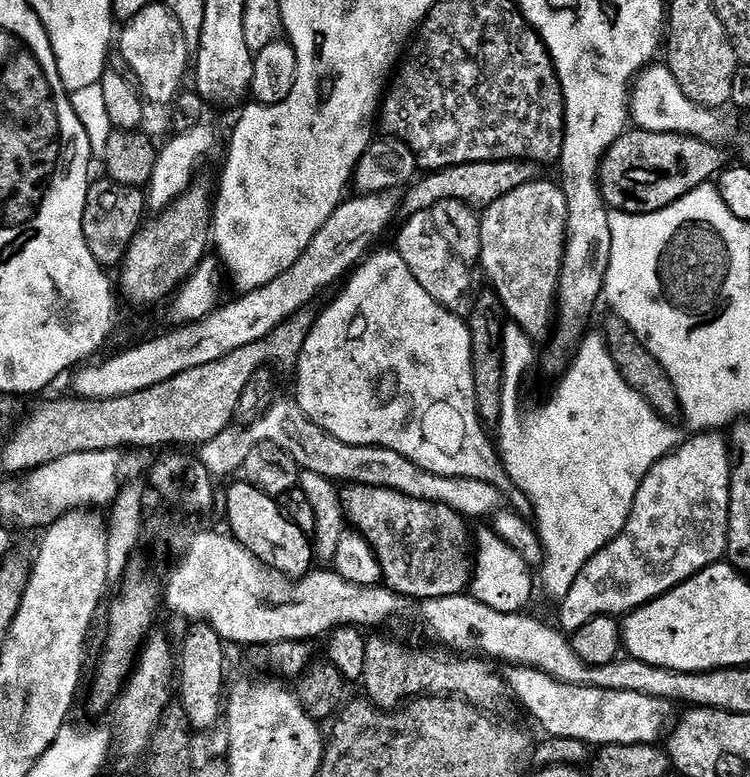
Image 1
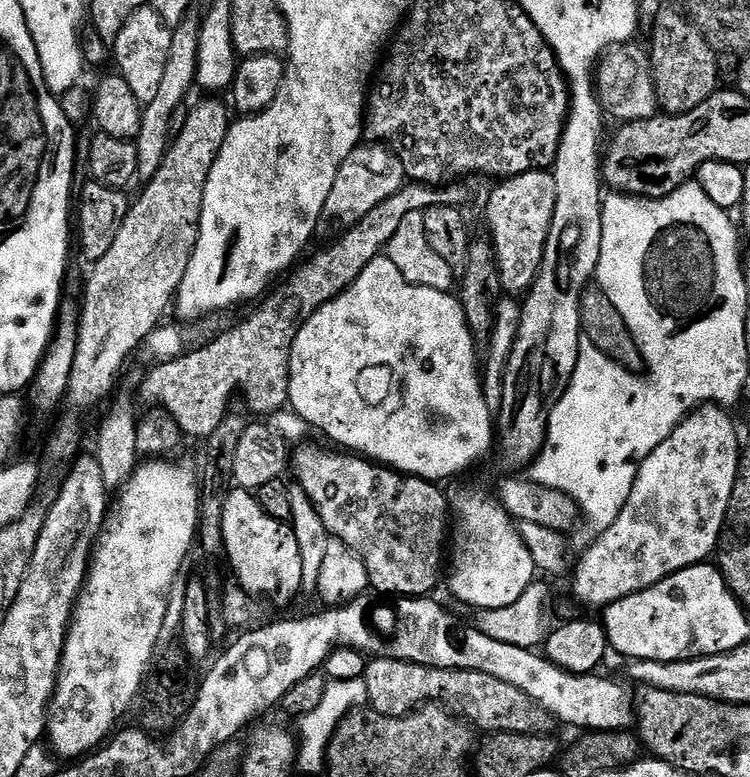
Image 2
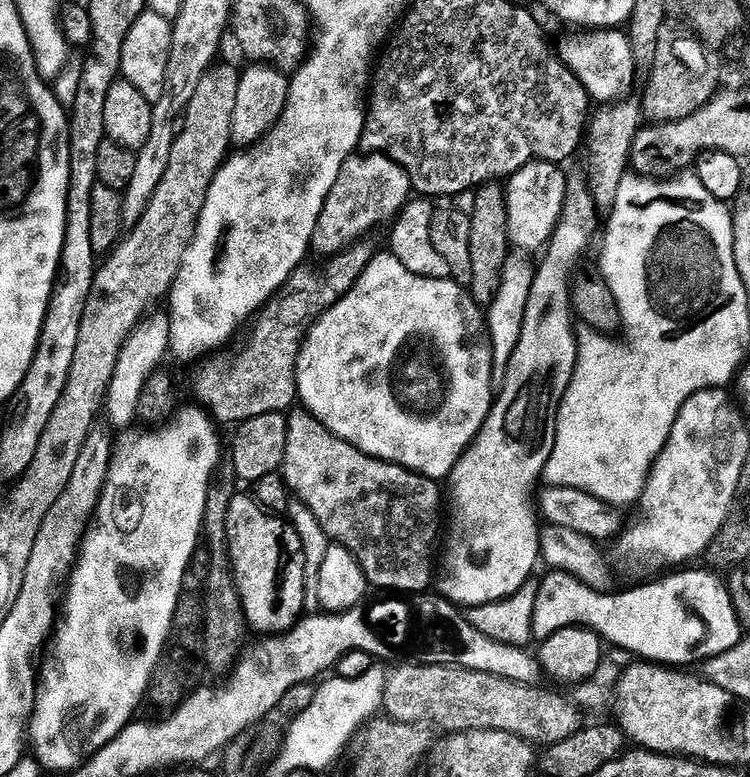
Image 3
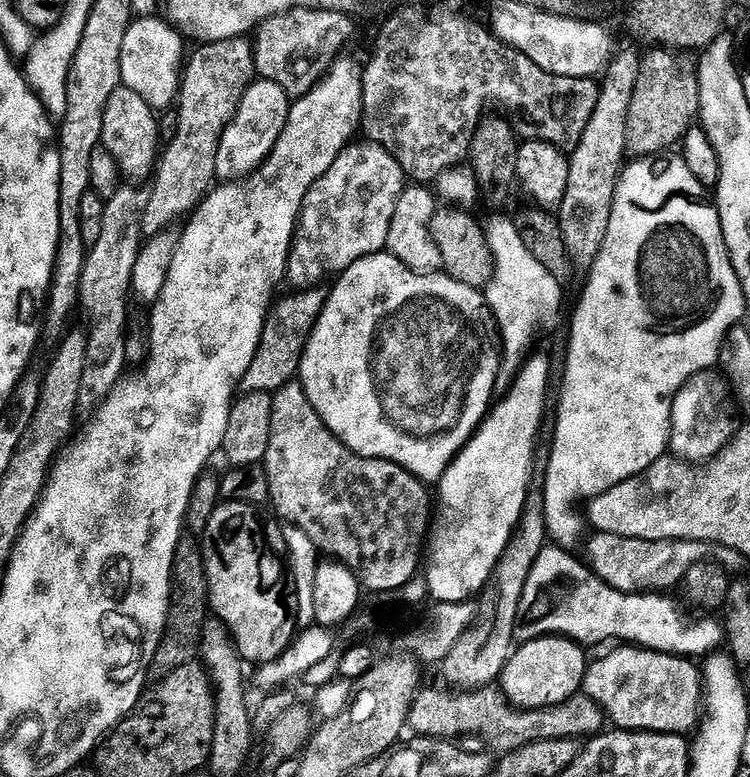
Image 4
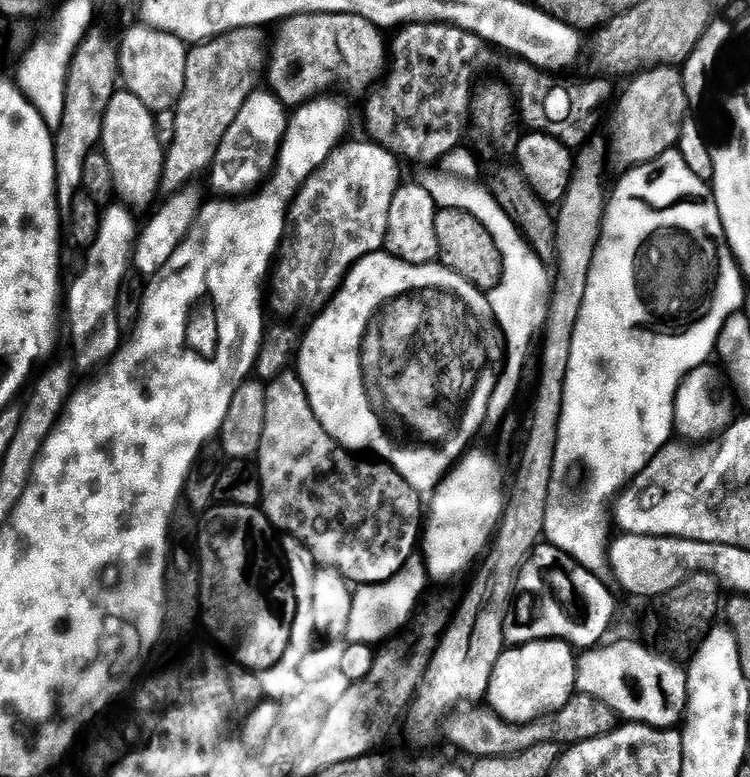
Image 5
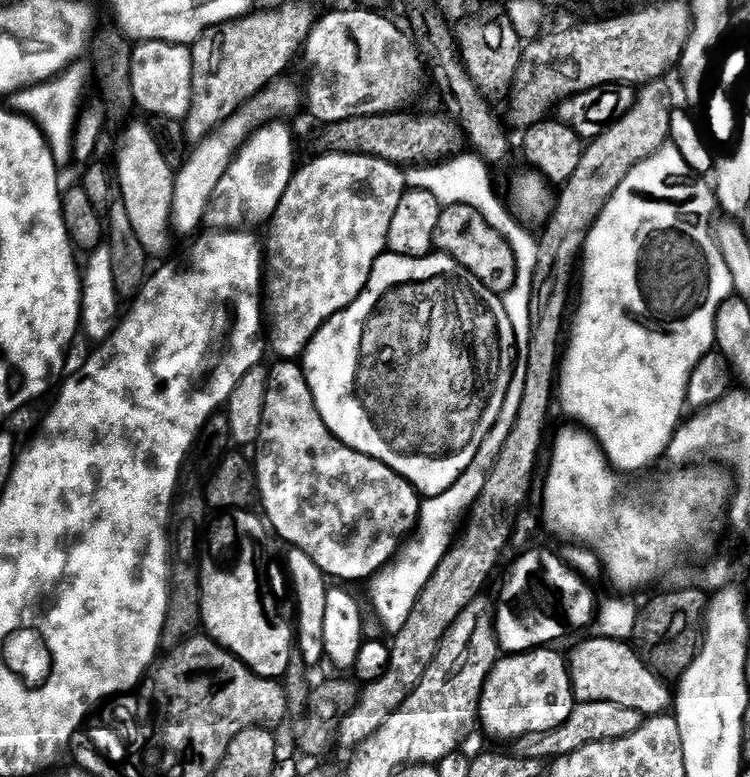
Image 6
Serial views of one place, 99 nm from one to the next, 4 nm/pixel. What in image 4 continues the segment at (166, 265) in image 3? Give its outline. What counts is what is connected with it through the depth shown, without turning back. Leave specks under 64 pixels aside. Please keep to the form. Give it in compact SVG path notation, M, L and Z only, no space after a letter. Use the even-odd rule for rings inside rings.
M237 38L227 46L213 46L208 42L201 45L183 65L182 79L178 84L180 113L176 116L176 133L168 149L159 153L155 165L156 181L138 216L138 224L140 222L141 230L148 236L166 231L179 216L187 217L200 207L201 200L208 195L217 179L216 155L222 134L232 121L241 96L257 79L256 63L247 39Z

